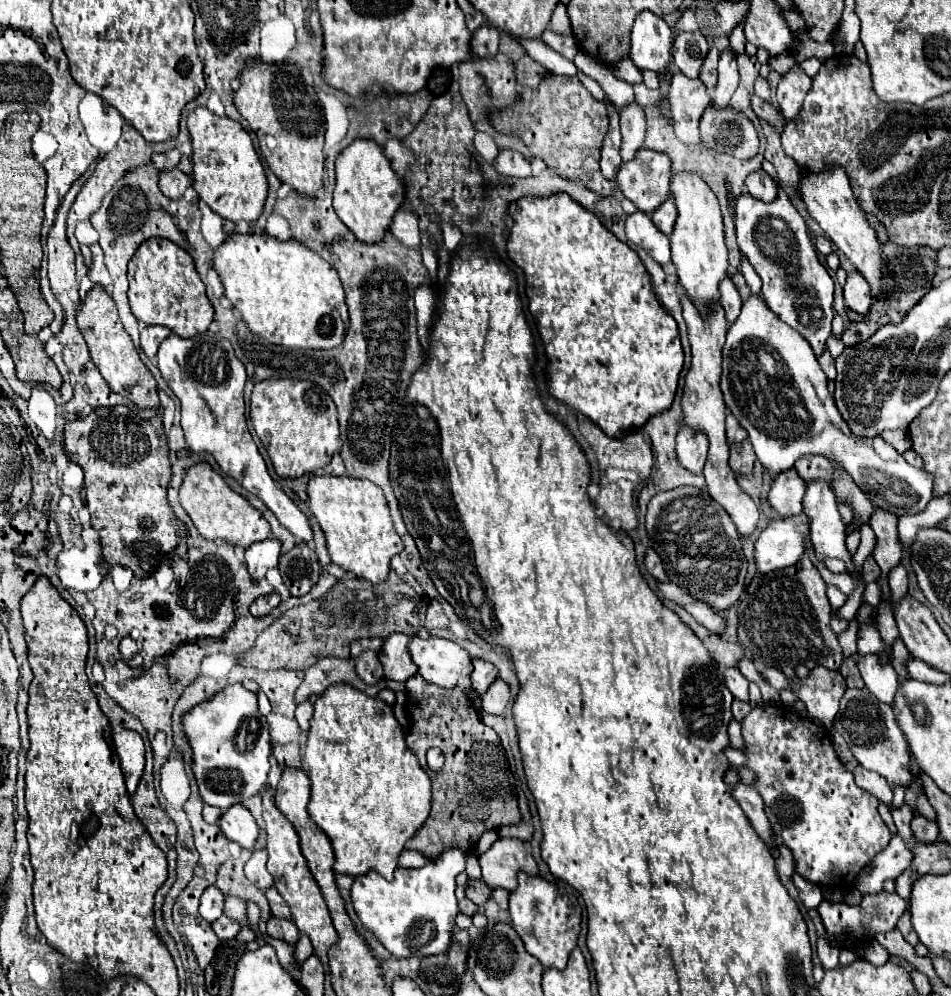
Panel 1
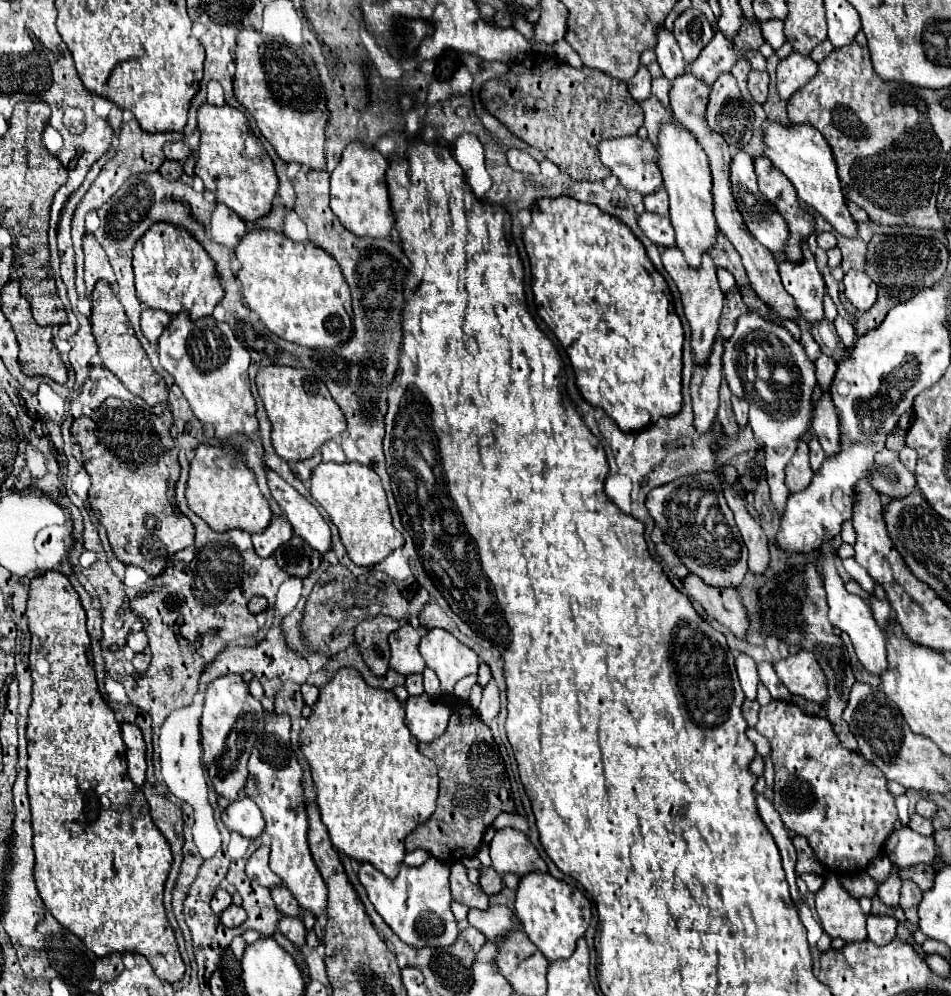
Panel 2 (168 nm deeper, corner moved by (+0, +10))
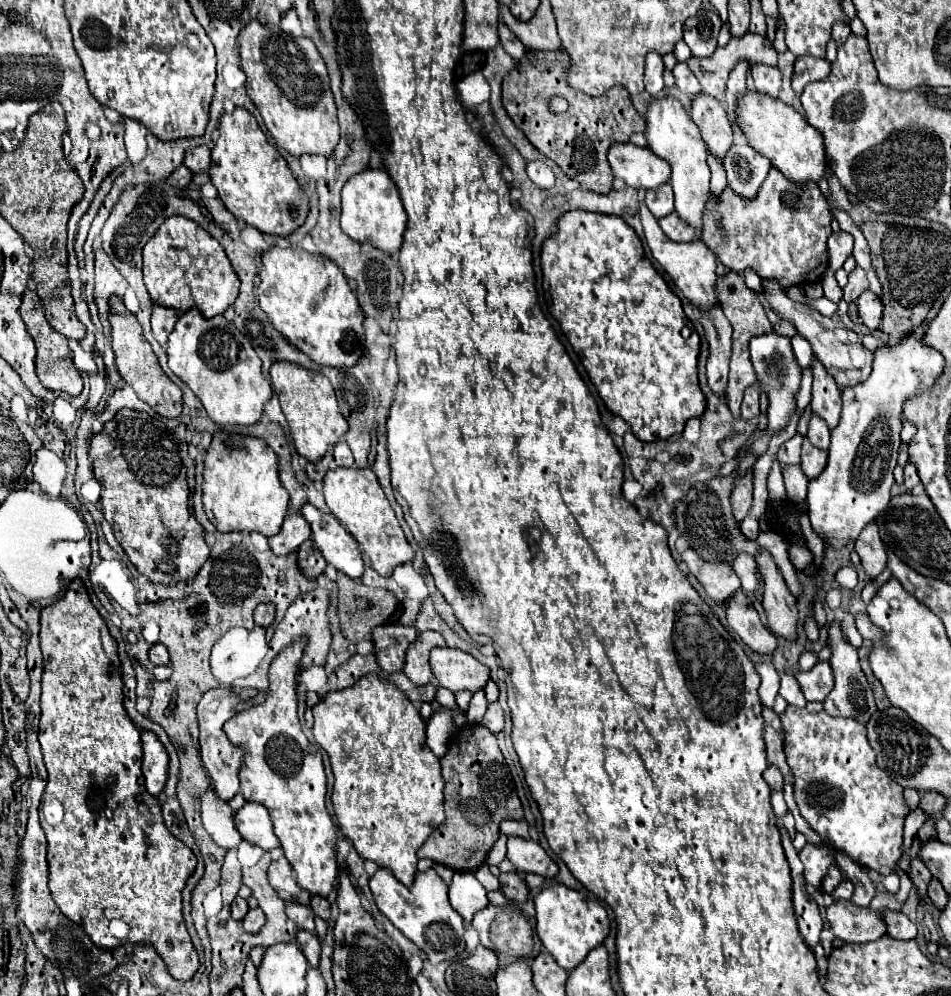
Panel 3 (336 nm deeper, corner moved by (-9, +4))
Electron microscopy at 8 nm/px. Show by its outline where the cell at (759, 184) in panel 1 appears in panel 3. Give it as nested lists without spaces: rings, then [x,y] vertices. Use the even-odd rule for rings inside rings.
[[[771,168],[763,188],[759,188],[759,196],[751,204],[739,200],[729,188],[723,190],[719,202],[711,196],[701,240],[727,268],[741,274],[749,266],[761,278],[775,278],[789,288],[823,278],[827,268],[827,226],[831,234],[831,212],[821,190],[799,192],[795,184],[787,184],[779,176],[777,168]],[[717,220],[723,224],[725,234],[719,232]]]

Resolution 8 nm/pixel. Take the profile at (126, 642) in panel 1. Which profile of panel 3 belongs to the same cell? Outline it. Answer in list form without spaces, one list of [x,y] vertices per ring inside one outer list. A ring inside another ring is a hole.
[[[161,642],[153,644],[153,646],[149,648],[149,660],[151,660],[153,664],[167,664],[167,662],[169,662],[167,648],[165,648]]]

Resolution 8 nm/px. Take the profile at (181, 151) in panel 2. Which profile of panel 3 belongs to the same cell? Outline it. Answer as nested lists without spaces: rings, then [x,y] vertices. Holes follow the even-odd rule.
[[[207,146],[189,148],[189,150],[185,152],[183,164],[185,164],[191,172],[205,172],[205,170],[209,170],[209,164],[211,164],[211,150],[209,150]]]

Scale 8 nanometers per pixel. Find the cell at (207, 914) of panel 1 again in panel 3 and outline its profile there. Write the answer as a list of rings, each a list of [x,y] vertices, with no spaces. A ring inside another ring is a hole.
[[[237,896],[237,898],[233,900],[233,904],[231,904],[231,916],[233,916],[235,920],[243,920],[243,916],[247,914],[247,910],[249,910],[247,902]]]

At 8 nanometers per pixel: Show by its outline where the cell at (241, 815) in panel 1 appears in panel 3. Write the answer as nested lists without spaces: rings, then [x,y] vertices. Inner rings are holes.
[[[247,802],[241,810],[235,812],[235,826],[243,840],[261,846],[263,850],[279,846],[279,838],[273,832],[273,822],[263,804]]]

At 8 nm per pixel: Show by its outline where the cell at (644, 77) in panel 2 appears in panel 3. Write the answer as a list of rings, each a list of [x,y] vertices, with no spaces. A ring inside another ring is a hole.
[[[651,54],[647,56],[647,64],[645,64],[645,90],[651,96],[657,96],[665,84],[663,84],[663,60],[659,54]]]

